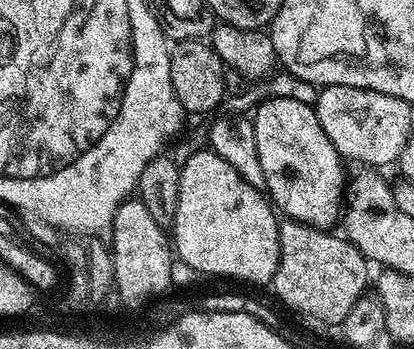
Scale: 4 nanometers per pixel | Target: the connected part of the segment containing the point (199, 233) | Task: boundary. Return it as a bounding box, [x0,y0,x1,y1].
[174,149,281,285]

